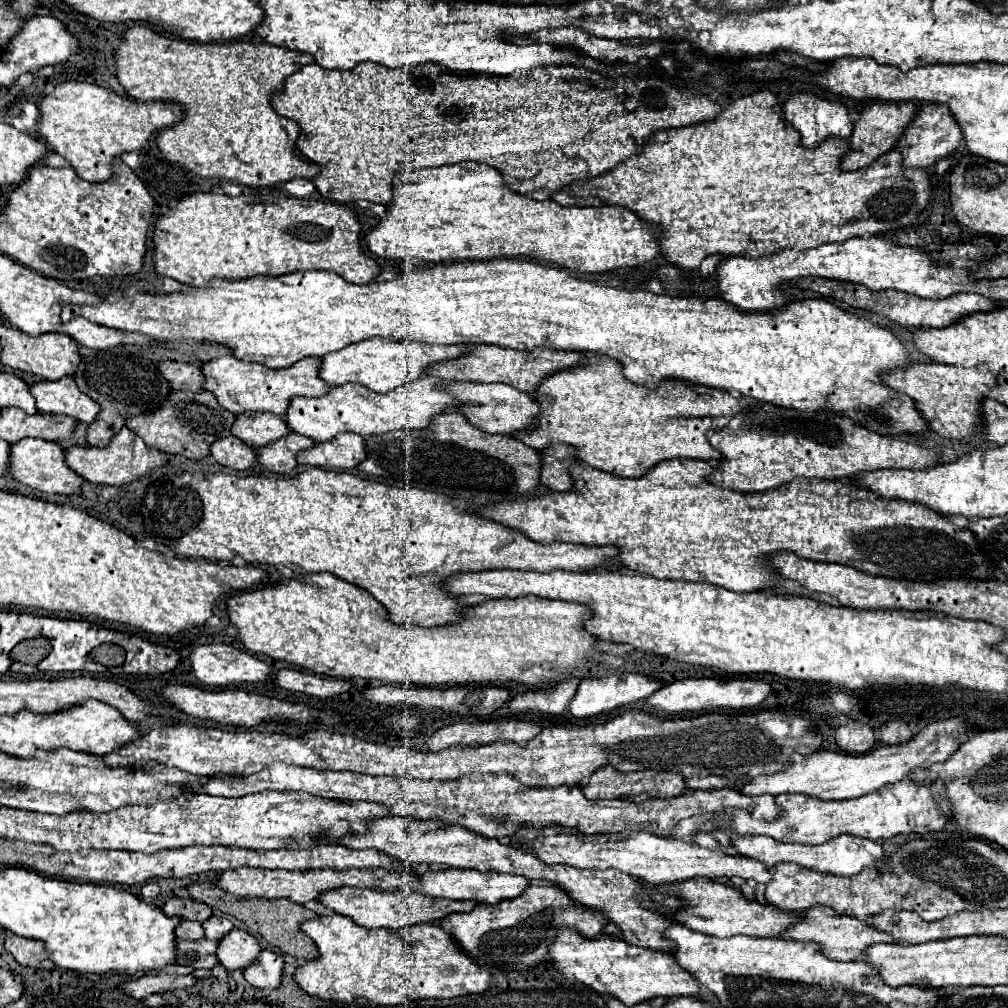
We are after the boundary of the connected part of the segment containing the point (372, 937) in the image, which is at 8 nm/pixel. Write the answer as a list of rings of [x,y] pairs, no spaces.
[[[328,914],[304,920],[302,932],[316,942],[318,958],[296,968],[296,984],[310,996],[338,1002],[392,1006],[424,998],[456,998],[480,994],[490,984],[490,974],[458,950],[448,932],[434,924],[414,924],[400,930],[360,928],[348,916]]]

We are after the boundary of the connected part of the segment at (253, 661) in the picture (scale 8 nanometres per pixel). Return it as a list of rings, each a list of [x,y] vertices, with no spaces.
[[[206,644],[190,654],[194,676],[208,686],[266,680],[270,668],[248,652],[226,644]]]

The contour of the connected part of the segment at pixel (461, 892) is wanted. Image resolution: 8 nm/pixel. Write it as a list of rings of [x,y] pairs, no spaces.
[[[446,868],[440,872],[428,870],[420,876],[422,888],[420,892],[434,898],[454,898],[454,900],[476,900],[480,904],[496,904],[502,900],[510,900],[520,896],[528,886],[530,880],[524,876],[512,874],[498,874],[498,872],[478,872],[478,870],[460,870],[460,868]]]

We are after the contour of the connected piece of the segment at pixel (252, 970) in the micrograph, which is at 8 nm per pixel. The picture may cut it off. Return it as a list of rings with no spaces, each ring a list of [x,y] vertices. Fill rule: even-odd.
[[[262,950],[254,964],[242,970],[244,978],[256,988],[276,988],[282,980],[284,958],[272,950]]]

